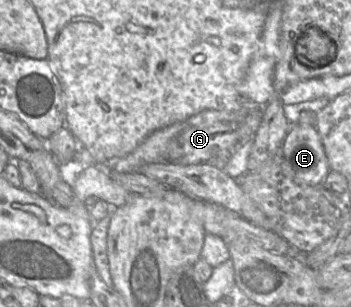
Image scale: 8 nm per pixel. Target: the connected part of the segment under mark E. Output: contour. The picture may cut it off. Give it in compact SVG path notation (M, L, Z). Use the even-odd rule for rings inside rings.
M311 124L290 125L282 157L284 173L300 184L319 187L330 171L322 139Z

